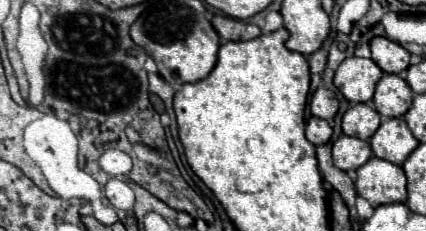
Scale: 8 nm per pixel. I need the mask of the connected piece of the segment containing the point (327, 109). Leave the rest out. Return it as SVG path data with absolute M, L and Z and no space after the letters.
M320 87L312 99L310 99L310 111L312 116L320 119L331 120L338 112L339 101L334 95L334 91Z

